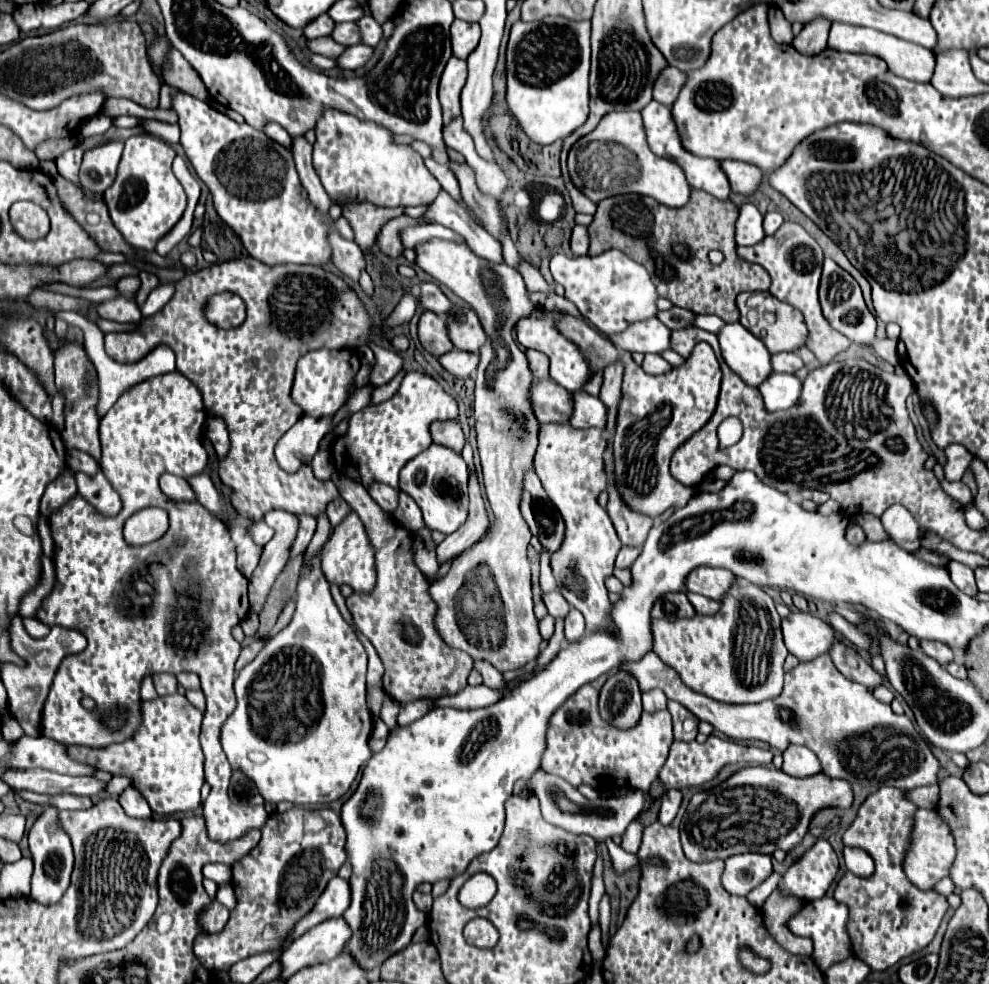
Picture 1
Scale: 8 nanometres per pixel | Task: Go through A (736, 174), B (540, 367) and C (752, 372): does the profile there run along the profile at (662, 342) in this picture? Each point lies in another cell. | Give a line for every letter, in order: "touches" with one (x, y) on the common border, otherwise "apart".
A: apart
B: apart
C: apart

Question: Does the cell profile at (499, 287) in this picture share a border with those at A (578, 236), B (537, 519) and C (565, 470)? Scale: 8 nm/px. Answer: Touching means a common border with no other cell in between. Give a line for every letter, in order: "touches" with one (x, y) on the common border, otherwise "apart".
A: apart
B: touches (519, 503)
C: touches (536, 446)

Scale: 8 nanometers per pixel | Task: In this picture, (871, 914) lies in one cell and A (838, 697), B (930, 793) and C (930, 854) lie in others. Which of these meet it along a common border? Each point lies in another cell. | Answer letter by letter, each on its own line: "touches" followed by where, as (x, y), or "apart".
A: touches (889, 786)
B: touches (910, 800)
C: touches (904, 858)

